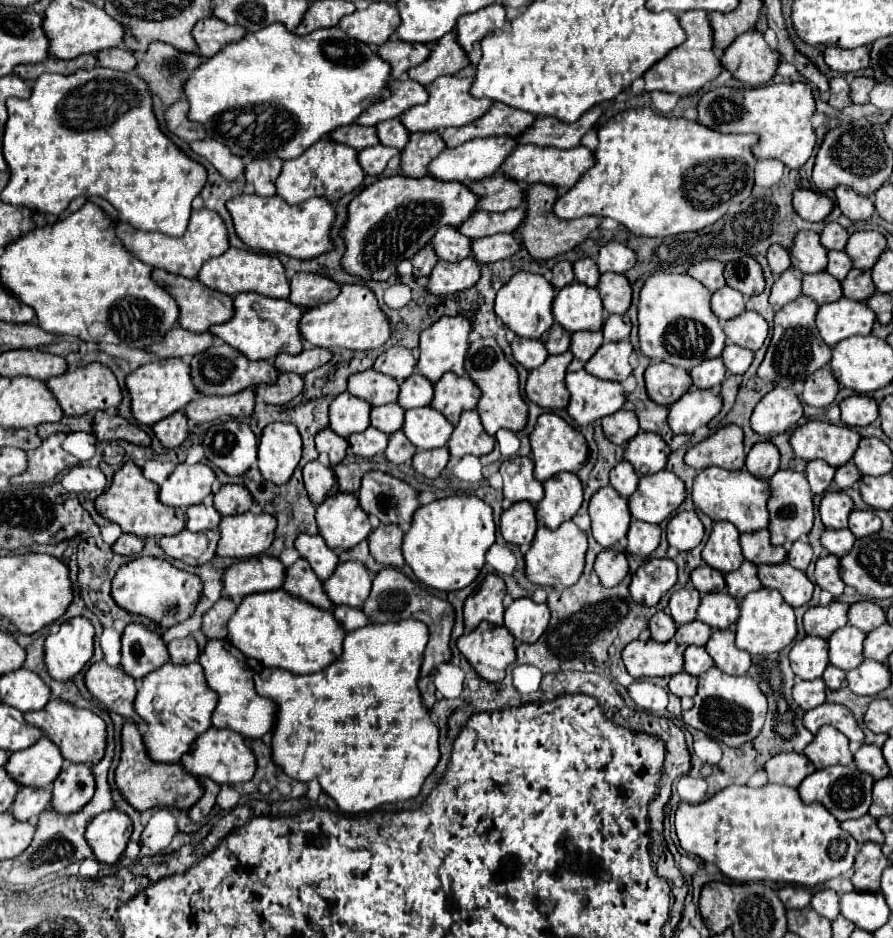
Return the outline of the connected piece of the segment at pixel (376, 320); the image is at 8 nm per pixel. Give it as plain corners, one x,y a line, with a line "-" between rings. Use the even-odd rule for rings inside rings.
343,285
341,293
333,301
309,309
303,315
299,329
305,341
309,341
315,347
327,349
333,347
345,347
353,351
377,349
391,337
391,323
383,313
375,293
365,285

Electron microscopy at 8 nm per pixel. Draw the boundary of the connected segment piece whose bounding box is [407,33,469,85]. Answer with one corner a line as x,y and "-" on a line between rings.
447,33
447,37
441,37
431,47
431,55
425,63
409,69
409,79
429,85
441,75
457,75
463,67
469,65
469,57
463,51
463,47
457,41
455,33

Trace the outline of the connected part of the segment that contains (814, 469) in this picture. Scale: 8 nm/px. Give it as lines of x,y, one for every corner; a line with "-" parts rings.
815,459
815,461
809,461
809,463
807,463
805,475
807,475
807,481
809,481
813,493
825,493
825,491
829,489
831,481
833,481
835,467
827,465
827,463
821,461
821,459

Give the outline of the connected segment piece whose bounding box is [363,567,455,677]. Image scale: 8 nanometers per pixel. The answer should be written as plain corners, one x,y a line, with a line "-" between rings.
385,567
385,569
381,569
375,575
373,587
371,587
371,595
367,597
367,601
363,605
363,613
369,617
371,623
401,621
401,619
409,619
411,617
411,619
423,621
429,627
429,643
427,643
425,659
423,659
423,665
421,665
421,677
431,675
431,671
437,665
447,663
451,659
449,635
451,635
453,621
455,621
455,611
453,611
451,603
429,595
425,589
421,589
419,585
409,581
401,571
397,571
393,567

